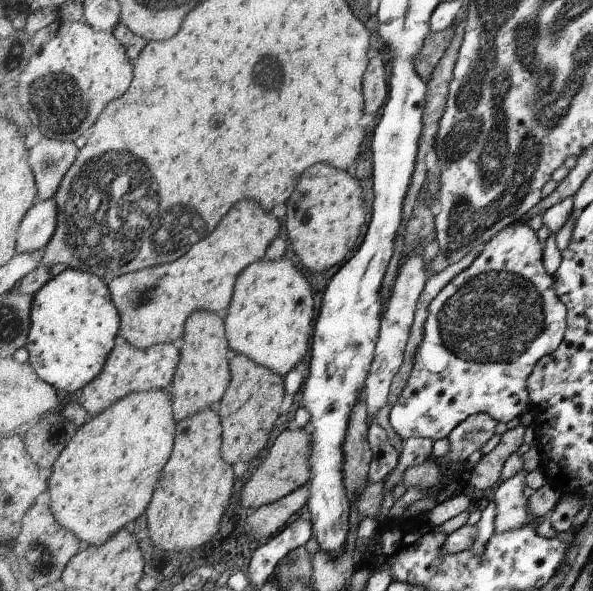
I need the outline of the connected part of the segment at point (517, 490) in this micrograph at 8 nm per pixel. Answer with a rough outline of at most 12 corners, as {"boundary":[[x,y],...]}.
{"boundary":[[528,470],[502,482],[494,494],[494,531],[540,524],[528,512]]}

